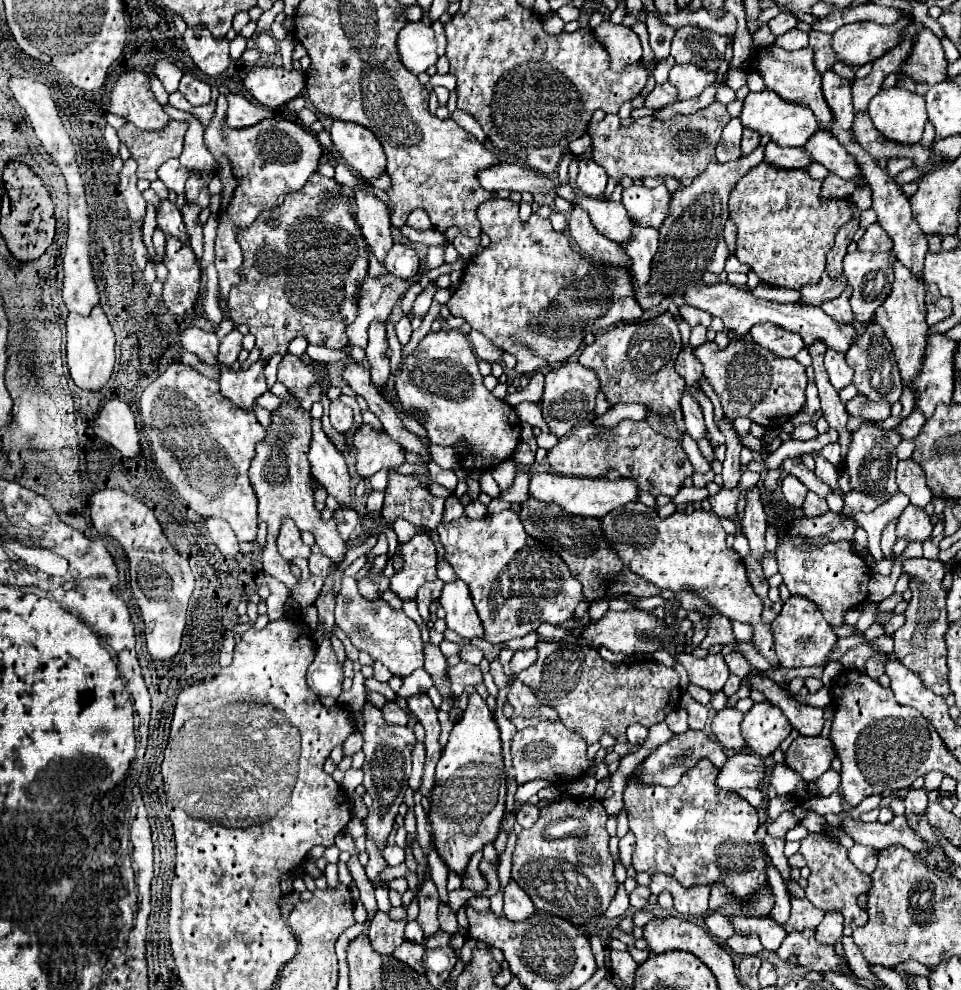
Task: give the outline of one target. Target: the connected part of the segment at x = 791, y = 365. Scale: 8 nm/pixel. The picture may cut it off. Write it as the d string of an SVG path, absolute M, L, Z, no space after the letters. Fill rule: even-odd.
M748 338L732 340L724 350L720 350L716 342L704 342L694 354L704 366L704 376L720 396L724 414L732 420L746 416L767 429L780 428L806 404L804 366L796 360L780 358Z

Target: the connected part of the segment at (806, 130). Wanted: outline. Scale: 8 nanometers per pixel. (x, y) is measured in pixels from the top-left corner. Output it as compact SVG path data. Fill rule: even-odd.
M772 90L750 92L744 100L744 108L740 112L740 122L744 128L754 130L760 136L768 134L780 146L802 146L818 130L818 122L814 118L814 114L808 112L808 108L794 104L794 102L786 102Z

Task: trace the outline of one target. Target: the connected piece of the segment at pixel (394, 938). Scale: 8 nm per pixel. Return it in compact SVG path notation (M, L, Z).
M376 912L370 928L368 928L368 940L372 944L372 948L380 954L392 954L396 946L402 944L404 940L404 926L406 926L406 918L404 922L394 922L390 918L386 918L386 914Z

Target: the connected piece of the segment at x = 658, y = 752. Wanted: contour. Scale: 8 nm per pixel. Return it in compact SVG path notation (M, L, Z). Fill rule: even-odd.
M686 730L684 734L678 734L678 736L674 736L672 740L668 740L666 744L658 746L658 748L642 762L642 766L638 766L638 768L634 770L632 776L640 776L642 782L646 782L646 784L674 786L674 784L678 784L680 776L682 776L686 770L690 770L692 766L696 766L696 762L698 762L700 758L708 758L716 768L722 768L722 766L726 764L726 760L728 760L724 748L722 748L720 744L716 744L714 740L710 740L702 730L700 730L700 732L696 732L696 730Z

